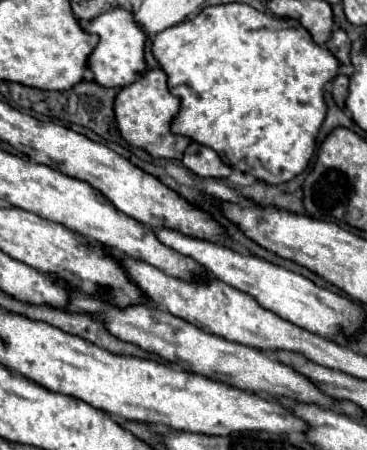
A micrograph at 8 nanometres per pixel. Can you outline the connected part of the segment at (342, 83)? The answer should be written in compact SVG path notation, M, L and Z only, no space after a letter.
M337 75L331 81L331 95L335 99L335 103L343 109L345 107L345 99L347 99L347 87L349 87L349 77L347 75Z

